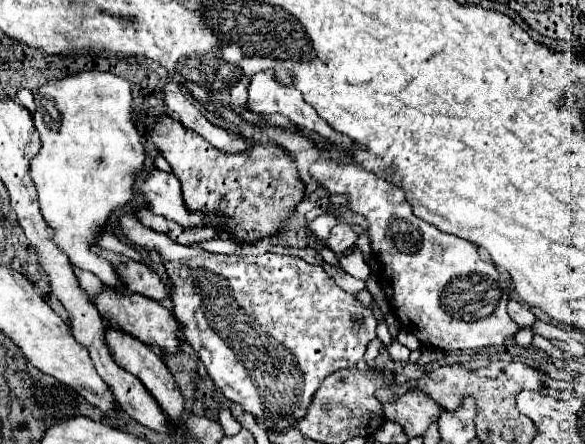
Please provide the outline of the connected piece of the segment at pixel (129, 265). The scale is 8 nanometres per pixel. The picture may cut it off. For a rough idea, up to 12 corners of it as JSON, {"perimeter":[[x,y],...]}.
{"perimeter":[[103,248],[129,292],[153,300],[169,296],[169,284],[145,264]]}

